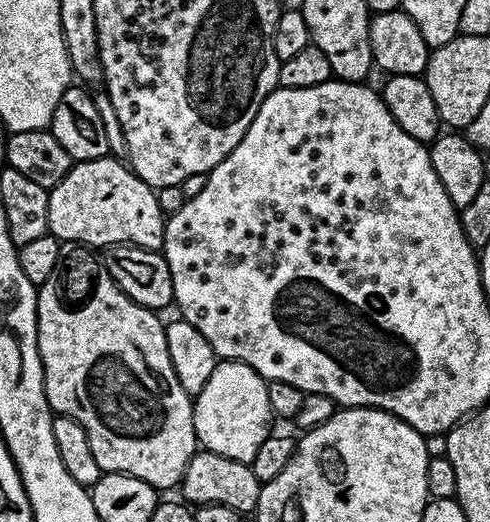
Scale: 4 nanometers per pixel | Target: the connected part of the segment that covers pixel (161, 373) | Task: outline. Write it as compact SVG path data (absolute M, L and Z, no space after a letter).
M62 244L55 271L37 291L37 346L45 372L50 410L75 419L91 443L91 455L102 473L126 473L164 491L180 486L187 463L198 452L193 401L183 391L167 355L165 325L158 314L135 303L111 279L105 262L88 245Z

